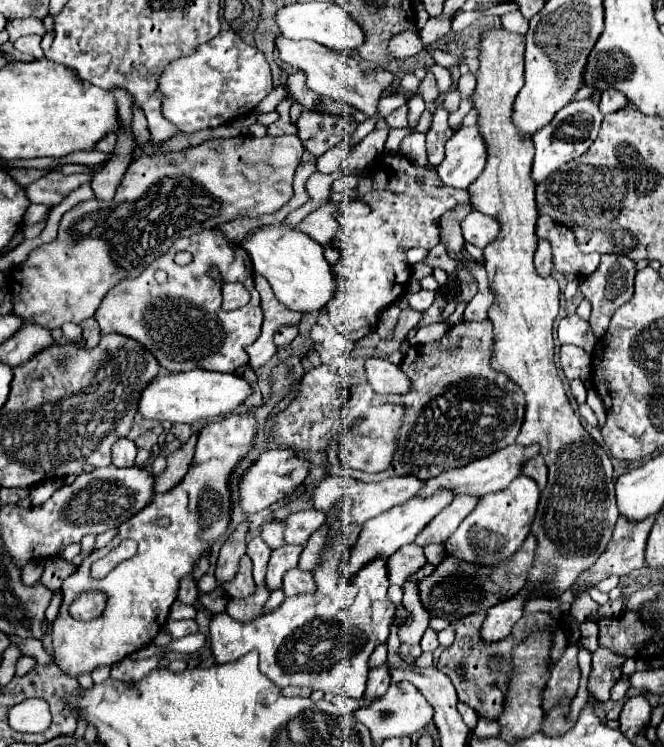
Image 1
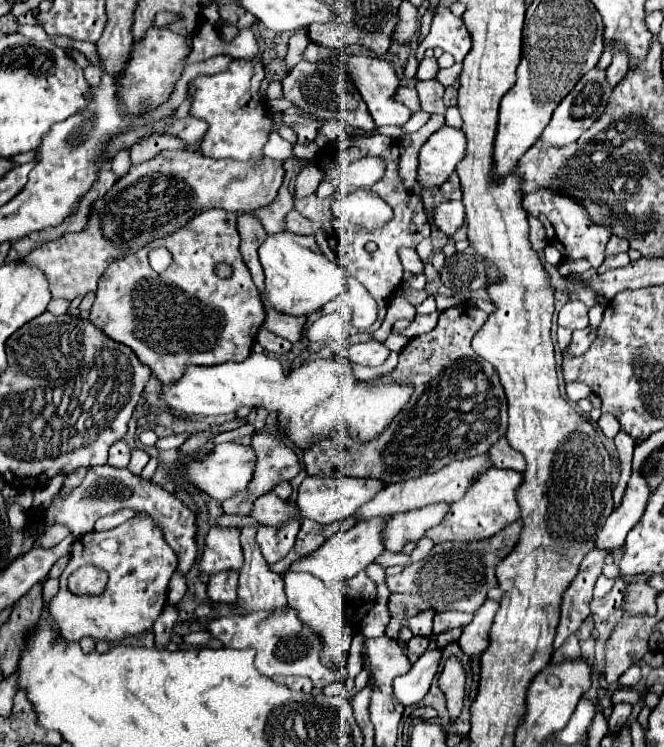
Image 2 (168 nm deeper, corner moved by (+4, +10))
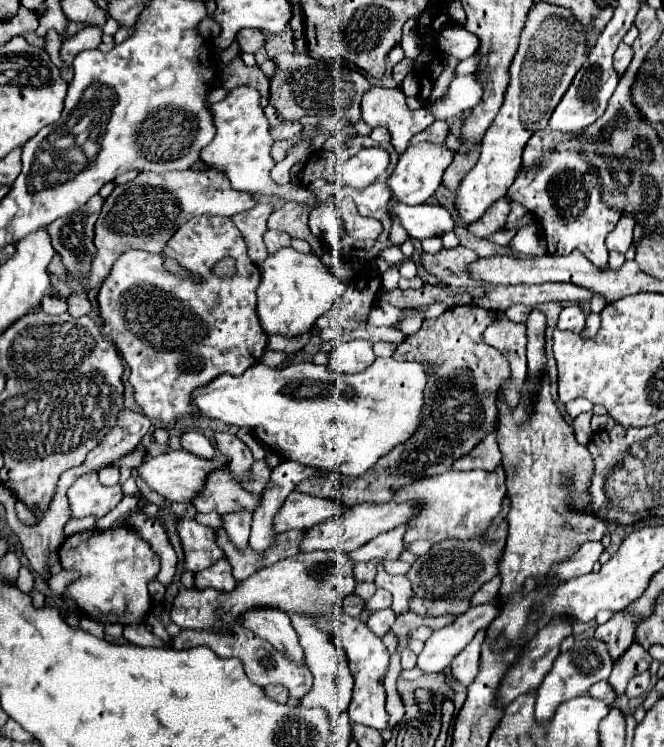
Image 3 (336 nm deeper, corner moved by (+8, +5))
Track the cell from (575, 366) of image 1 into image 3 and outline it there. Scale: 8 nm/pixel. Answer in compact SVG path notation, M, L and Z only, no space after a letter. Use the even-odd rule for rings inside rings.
M589 314L587 316L587 330L581 334L583 338L591 338L591 336L595 336L595 332L599 330L599 322L601 322L601 314Z

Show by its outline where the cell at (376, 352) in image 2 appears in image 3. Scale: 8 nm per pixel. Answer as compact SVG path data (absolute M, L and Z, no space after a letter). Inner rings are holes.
M351 340L333 346L333 350L329 352L327 368L333 372L355 374L367 370L373 364L373 360L375 354L373 354L373 344L369 340Z

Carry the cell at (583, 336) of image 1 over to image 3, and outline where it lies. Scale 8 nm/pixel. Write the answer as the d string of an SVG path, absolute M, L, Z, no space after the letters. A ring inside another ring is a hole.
M567 306L563 308L563 312L559 314L559 330L571 330L571 332L583 332L585 328L585 314L579 306Z

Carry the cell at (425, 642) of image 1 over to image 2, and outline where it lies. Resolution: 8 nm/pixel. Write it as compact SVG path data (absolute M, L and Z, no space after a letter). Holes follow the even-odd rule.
M415 635L415 637L411 637L411 641L407 643L407 647L409 647L409 651L421 655L421 653L425 653L427 647L429 647L429 637L425 637L425 635Z

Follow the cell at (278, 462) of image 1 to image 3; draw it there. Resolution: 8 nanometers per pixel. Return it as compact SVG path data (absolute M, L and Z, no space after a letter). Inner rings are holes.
M171 450L171 452L165 452L157 458L149 458L145 460L139 468L137 468L137 474L139 478L149 486L153 488L155 492L159 492L161 496L165 496L167 500L171 502L191 502L199 490L203 488L203 482L207 478L207 474L213 470L213 468L223 468L227 462L219 462L219 460L203 460L203 458L197 458L193 456L191 452L187 450Z

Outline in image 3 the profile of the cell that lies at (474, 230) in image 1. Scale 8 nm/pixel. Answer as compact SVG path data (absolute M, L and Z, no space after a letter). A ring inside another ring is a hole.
M425 202L421 206L395 204L395 206L389 206L387 212L389 212L389 218L399 220L399 224L407 230L409 238L415 238L415 240L443 236L455 226L455 216L433 202Z

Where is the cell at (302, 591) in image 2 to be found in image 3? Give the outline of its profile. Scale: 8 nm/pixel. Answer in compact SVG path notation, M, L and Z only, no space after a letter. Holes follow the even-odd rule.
M293 614L291 616L293 628L299 634L299 642L305 650L305 658L307 658L307 666L313 674L313 688L309 694L305 694L297 706L301 708L323 708L327 712L327 716L333 720L337 718L341 712L345 712L351 704L351 694L353 694L353 676L349 672L347 666L347 658L345 654L337 652L337 648L333 646L331 638L327 638L325 632L315 628L315 622L311 622L311 618L305 618L301 614Z

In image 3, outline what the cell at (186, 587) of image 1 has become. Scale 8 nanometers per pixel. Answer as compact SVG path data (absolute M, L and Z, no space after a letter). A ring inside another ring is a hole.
M95 472L81 474L81 478L75 480L73 486L67 490L67 500L73 510L73 518L83 518L91 514L101 518L109 510L113 510L121 498L121 486L101 486Z

